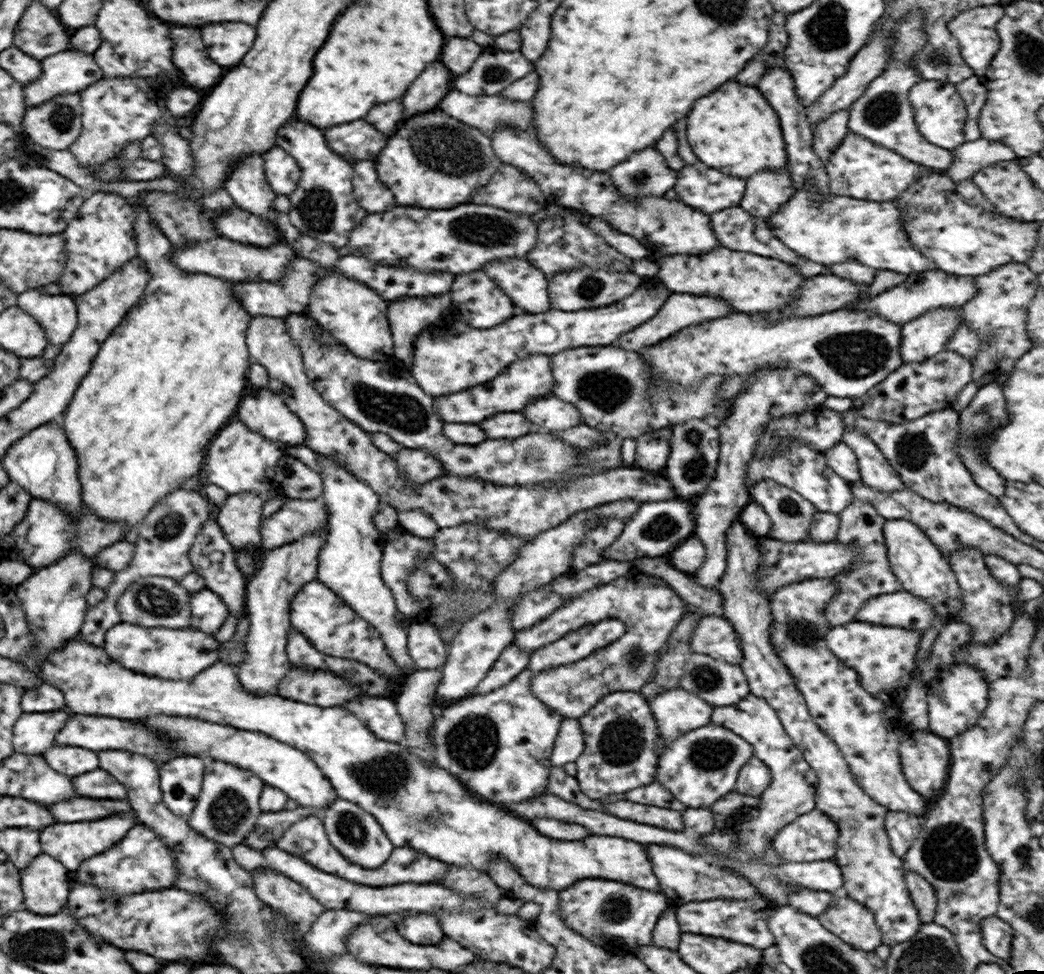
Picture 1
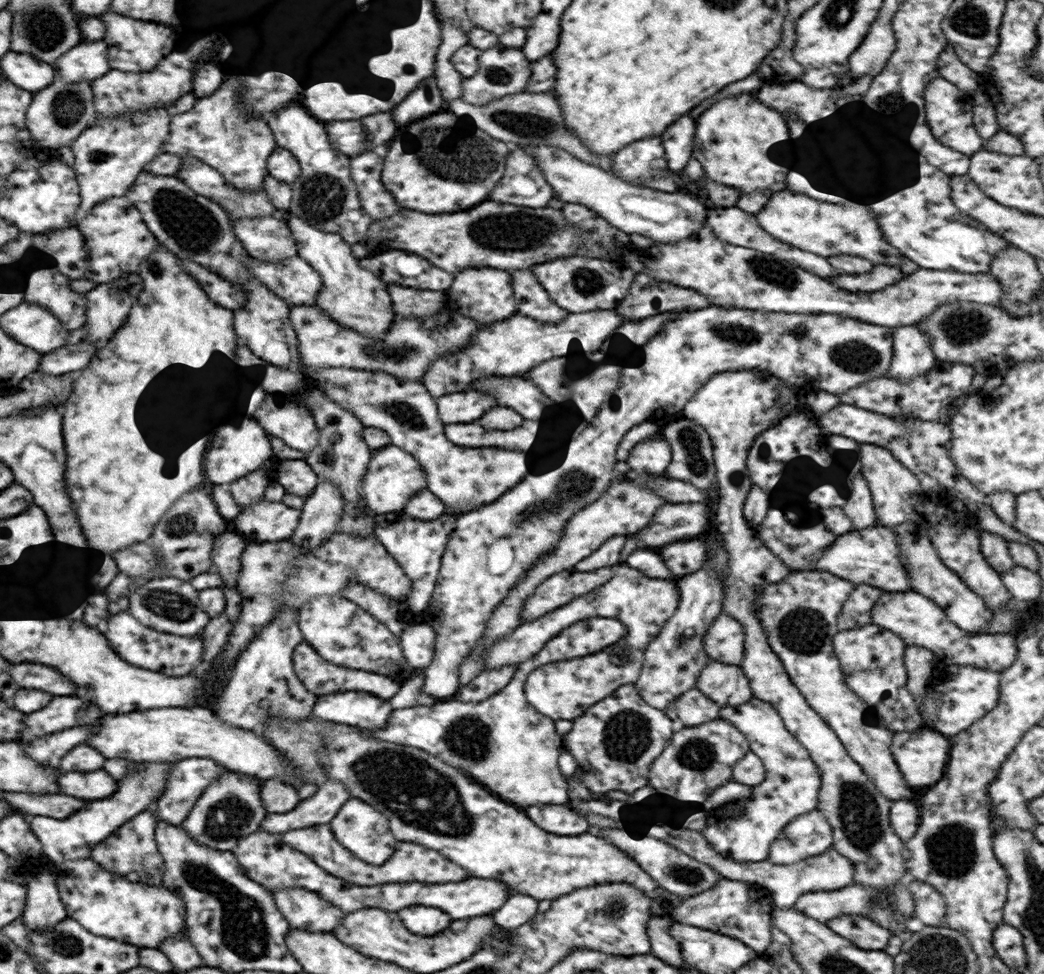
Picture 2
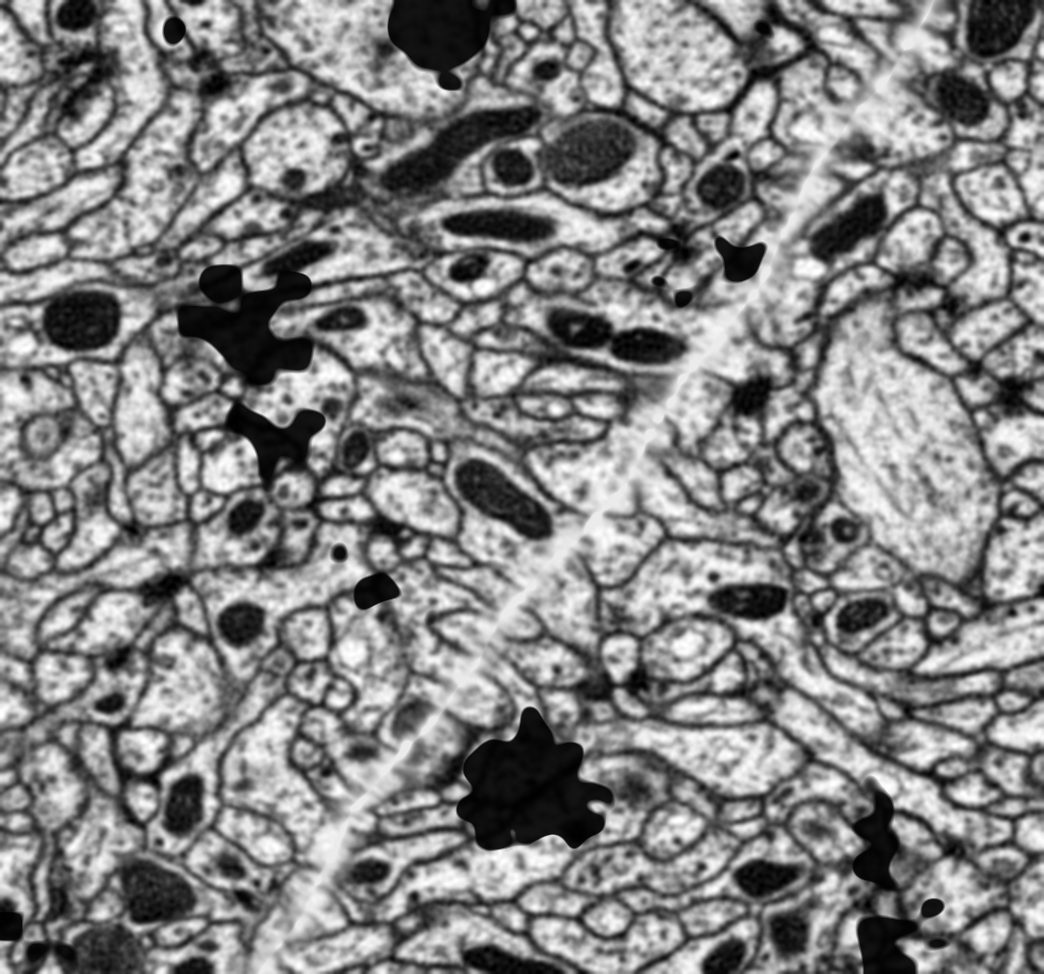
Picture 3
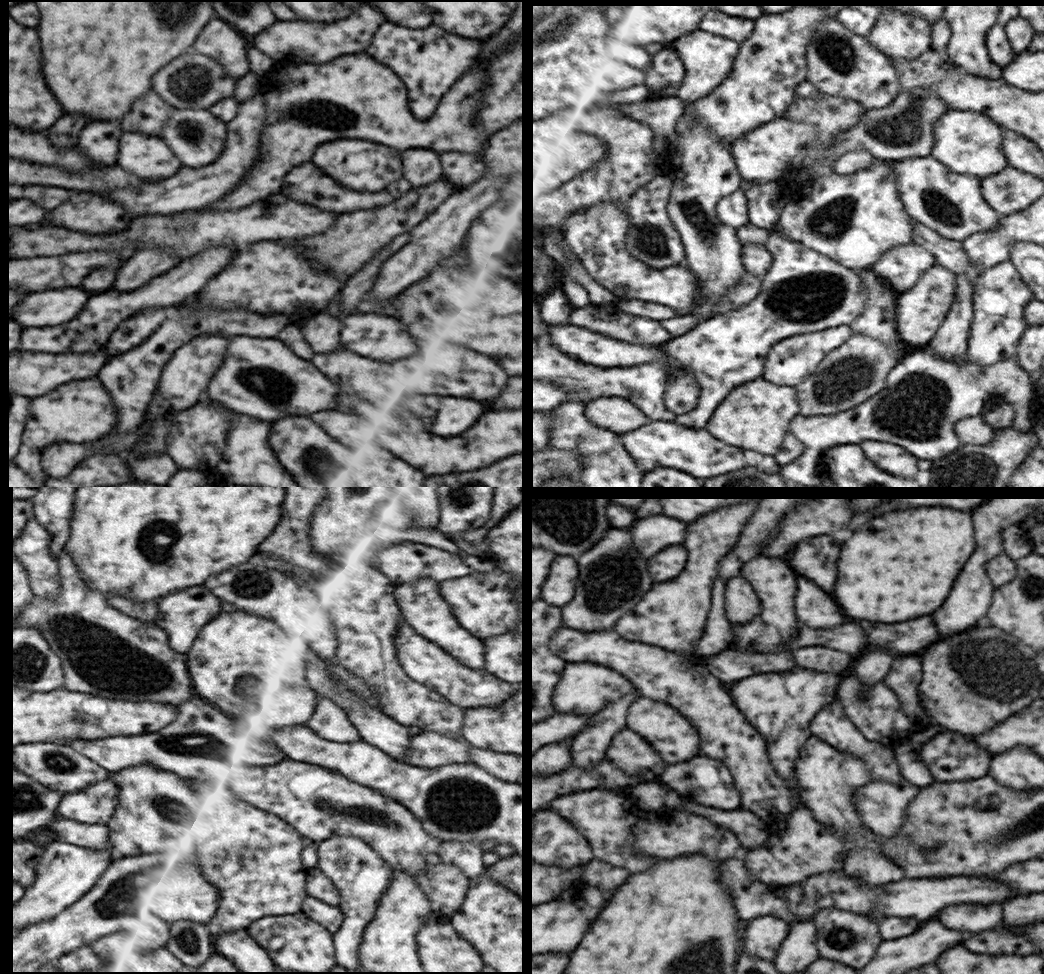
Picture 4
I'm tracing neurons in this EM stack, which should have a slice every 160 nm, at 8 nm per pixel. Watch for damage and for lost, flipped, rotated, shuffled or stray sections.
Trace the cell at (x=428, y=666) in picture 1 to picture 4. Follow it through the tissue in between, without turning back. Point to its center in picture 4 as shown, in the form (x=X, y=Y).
(x=422, y=168)

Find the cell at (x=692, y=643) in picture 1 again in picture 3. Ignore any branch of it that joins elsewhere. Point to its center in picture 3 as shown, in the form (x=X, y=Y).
(x=307, y=634)

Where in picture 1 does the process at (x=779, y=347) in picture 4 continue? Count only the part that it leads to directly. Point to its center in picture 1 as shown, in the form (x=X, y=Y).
(x=813, y=837)

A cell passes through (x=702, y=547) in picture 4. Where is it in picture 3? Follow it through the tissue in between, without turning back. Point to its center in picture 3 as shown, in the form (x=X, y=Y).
(x=896, y=128)

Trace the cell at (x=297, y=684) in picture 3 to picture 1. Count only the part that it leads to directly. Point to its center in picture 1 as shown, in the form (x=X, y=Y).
(x=722, y=685)

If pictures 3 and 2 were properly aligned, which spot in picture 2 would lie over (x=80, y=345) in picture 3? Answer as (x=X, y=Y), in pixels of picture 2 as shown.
(x=968, y=352)

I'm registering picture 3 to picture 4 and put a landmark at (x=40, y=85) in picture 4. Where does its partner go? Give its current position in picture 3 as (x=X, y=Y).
(x=1003, y=571)

